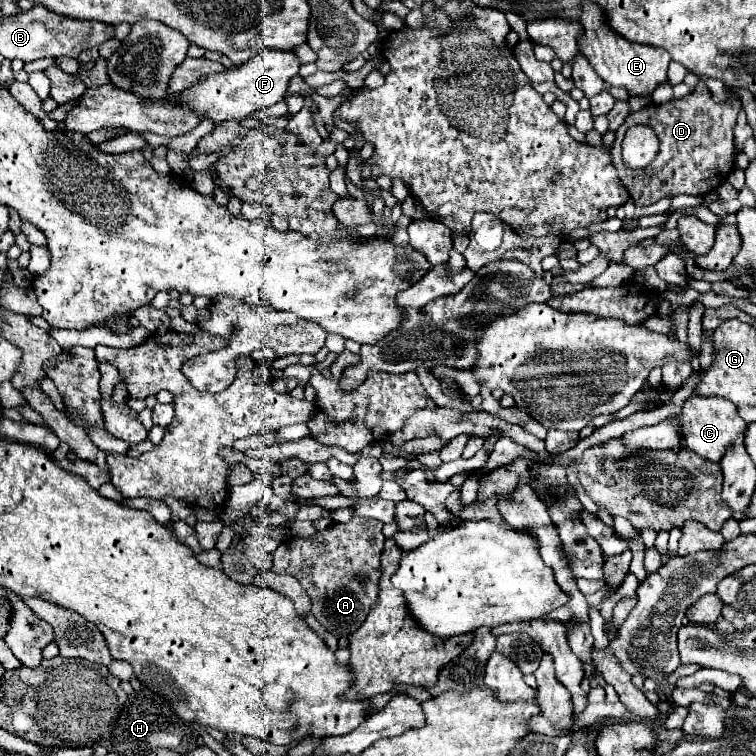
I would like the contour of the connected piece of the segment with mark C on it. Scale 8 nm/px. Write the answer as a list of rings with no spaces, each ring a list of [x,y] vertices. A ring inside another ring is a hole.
[[[689,396],[685,400],[683,412],[681,412],[681,424],[683,424],[685,446],[711,462],[721,462],[733,438],[741,436],[747,428],[743,418],[737,414],[735,404],[723,398],[703,398],[703,396]]]

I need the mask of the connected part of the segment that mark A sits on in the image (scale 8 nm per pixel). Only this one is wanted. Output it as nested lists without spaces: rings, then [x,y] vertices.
[[[357,516],[349,524],[333,522],[321,530],[317,540],[313,540],[313,550],[309,550],[309,542],[305,548],[285,542],[273,554],[273,572],[295,576],[311,598],[311,614],[323,624],[327,632],[339,638],[351,636],[357,628],[361,628],[371,606],[379,598],[379,556],[385,542],[383,525],[378,520]]]

